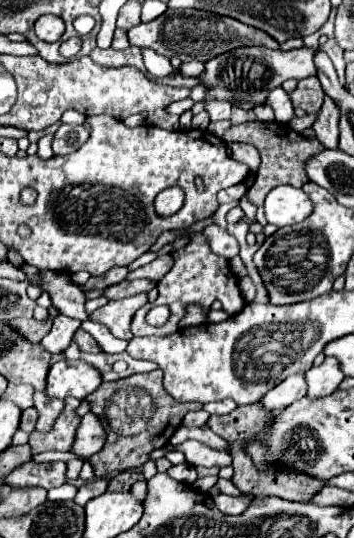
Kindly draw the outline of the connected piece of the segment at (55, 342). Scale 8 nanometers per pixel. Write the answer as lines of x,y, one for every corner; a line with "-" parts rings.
57,316
55,322
53,322
51,332
41,340
41,344
43,344
45,350
49,350
51,354
63,354
63,352
69,348
71,340
73,340
73,336
75,336
75,332
77,332
79,328
81,328
81,322
77,322
77,320
73,320
73,318

